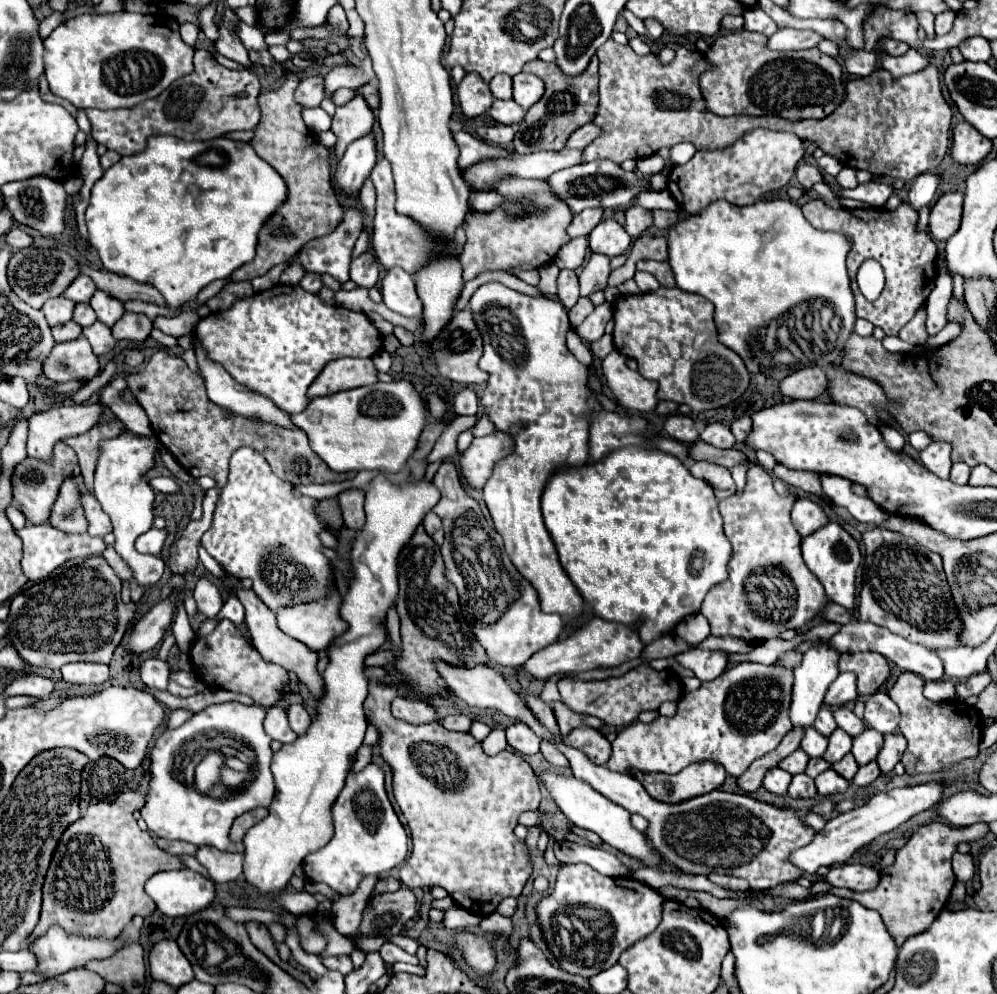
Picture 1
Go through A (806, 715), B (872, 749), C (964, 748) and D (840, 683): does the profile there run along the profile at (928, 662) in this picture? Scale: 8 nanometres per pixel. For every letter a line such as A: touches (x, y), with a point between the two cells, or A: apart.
A: touches (833, 648)
B: apart
C: touches (915, 674)
D: apart

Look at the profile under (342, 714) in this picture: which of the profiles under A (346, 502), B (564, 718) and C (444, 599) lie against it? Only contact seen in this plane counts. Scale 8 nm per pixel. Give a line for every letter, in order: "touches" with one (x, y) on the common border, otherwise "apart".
A: touches (364, 510)
B: apart
C: touches (397, 559)

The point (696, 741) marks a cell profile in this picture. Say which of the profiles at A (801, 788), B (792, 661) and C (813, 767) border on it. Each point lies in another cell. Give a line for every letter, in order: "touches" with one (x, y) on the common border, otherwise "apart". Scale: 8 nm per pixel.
A: apart
B: touches (783, 668)
C: apart

